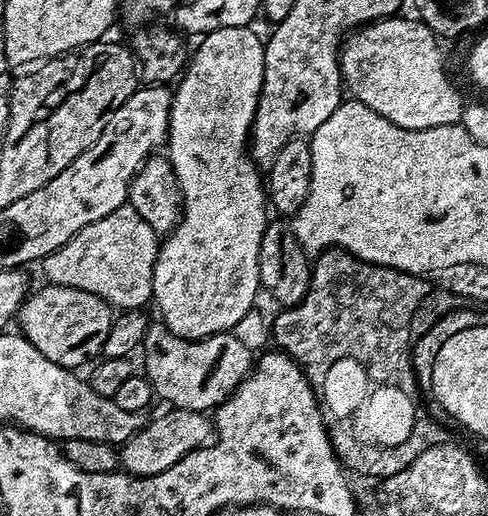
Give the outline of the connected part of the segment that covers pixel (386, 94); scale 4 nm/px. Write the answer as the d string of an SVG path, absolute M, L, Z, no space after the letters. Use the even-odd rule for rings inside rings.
M399 19L376 20L358 34L346 37L341 48L341 67L350 95L389 122L409 130L459 124L465 100L447 77L440 41L422 20Z

